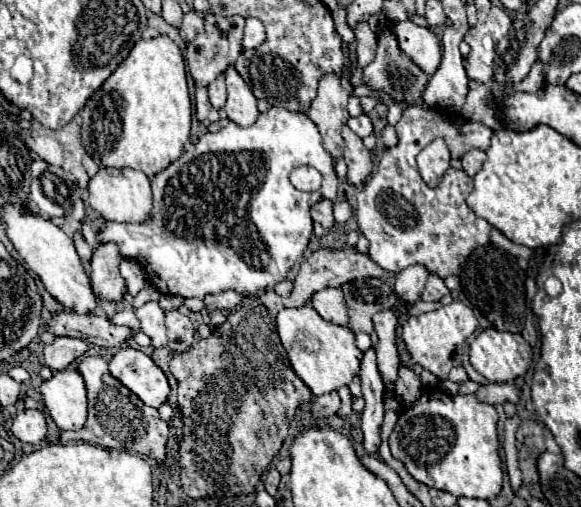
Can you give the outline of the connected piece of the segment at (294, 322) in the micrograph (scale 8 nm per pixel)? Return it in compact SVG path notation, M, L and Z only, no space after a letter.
M312 305L298 309L282 309L276 317L276 329L280 341L288 353L294 373L310 387L312 395L324 395L348 387L360 371L362 351L356 347L354 333L348 327L324 321Z

